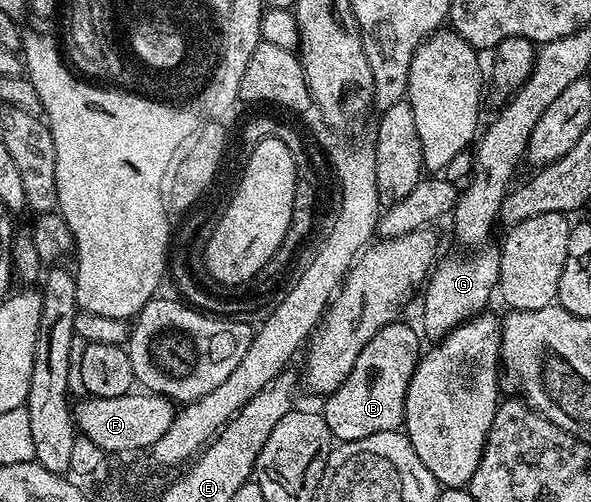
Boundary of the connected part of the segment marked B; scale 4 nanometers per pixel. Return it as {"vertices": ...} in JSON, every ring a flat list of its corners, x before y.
{"vertices":[[404,320,388,322,383,329,375,332,375,336,371,336,371,340,367,340,367,348,359,352,359,360,355,360,355,368,351,368,347,380,343,380,343,384,339,384,339,388,324,399,323,413,327,427,338,443,363,440,364,437,374,436,375,433,402,429,407,388,411,384,411,376,415,372,417,361,423,353,422,335,414,330]]}

